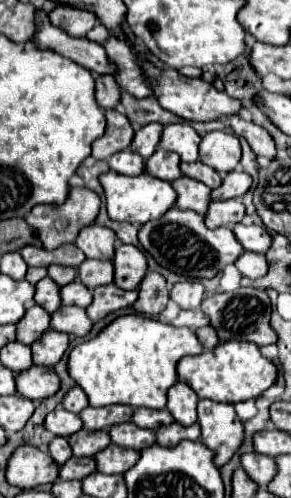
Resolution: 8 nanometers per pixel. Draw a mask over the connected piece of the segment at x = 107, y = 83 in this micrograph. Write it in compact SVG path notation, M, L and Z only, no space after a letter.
M100 74L96 76L96 102L102 106L102 108L114 108L120 100L120 88L118 84L114 82L112 76L106 76L106 74Z

